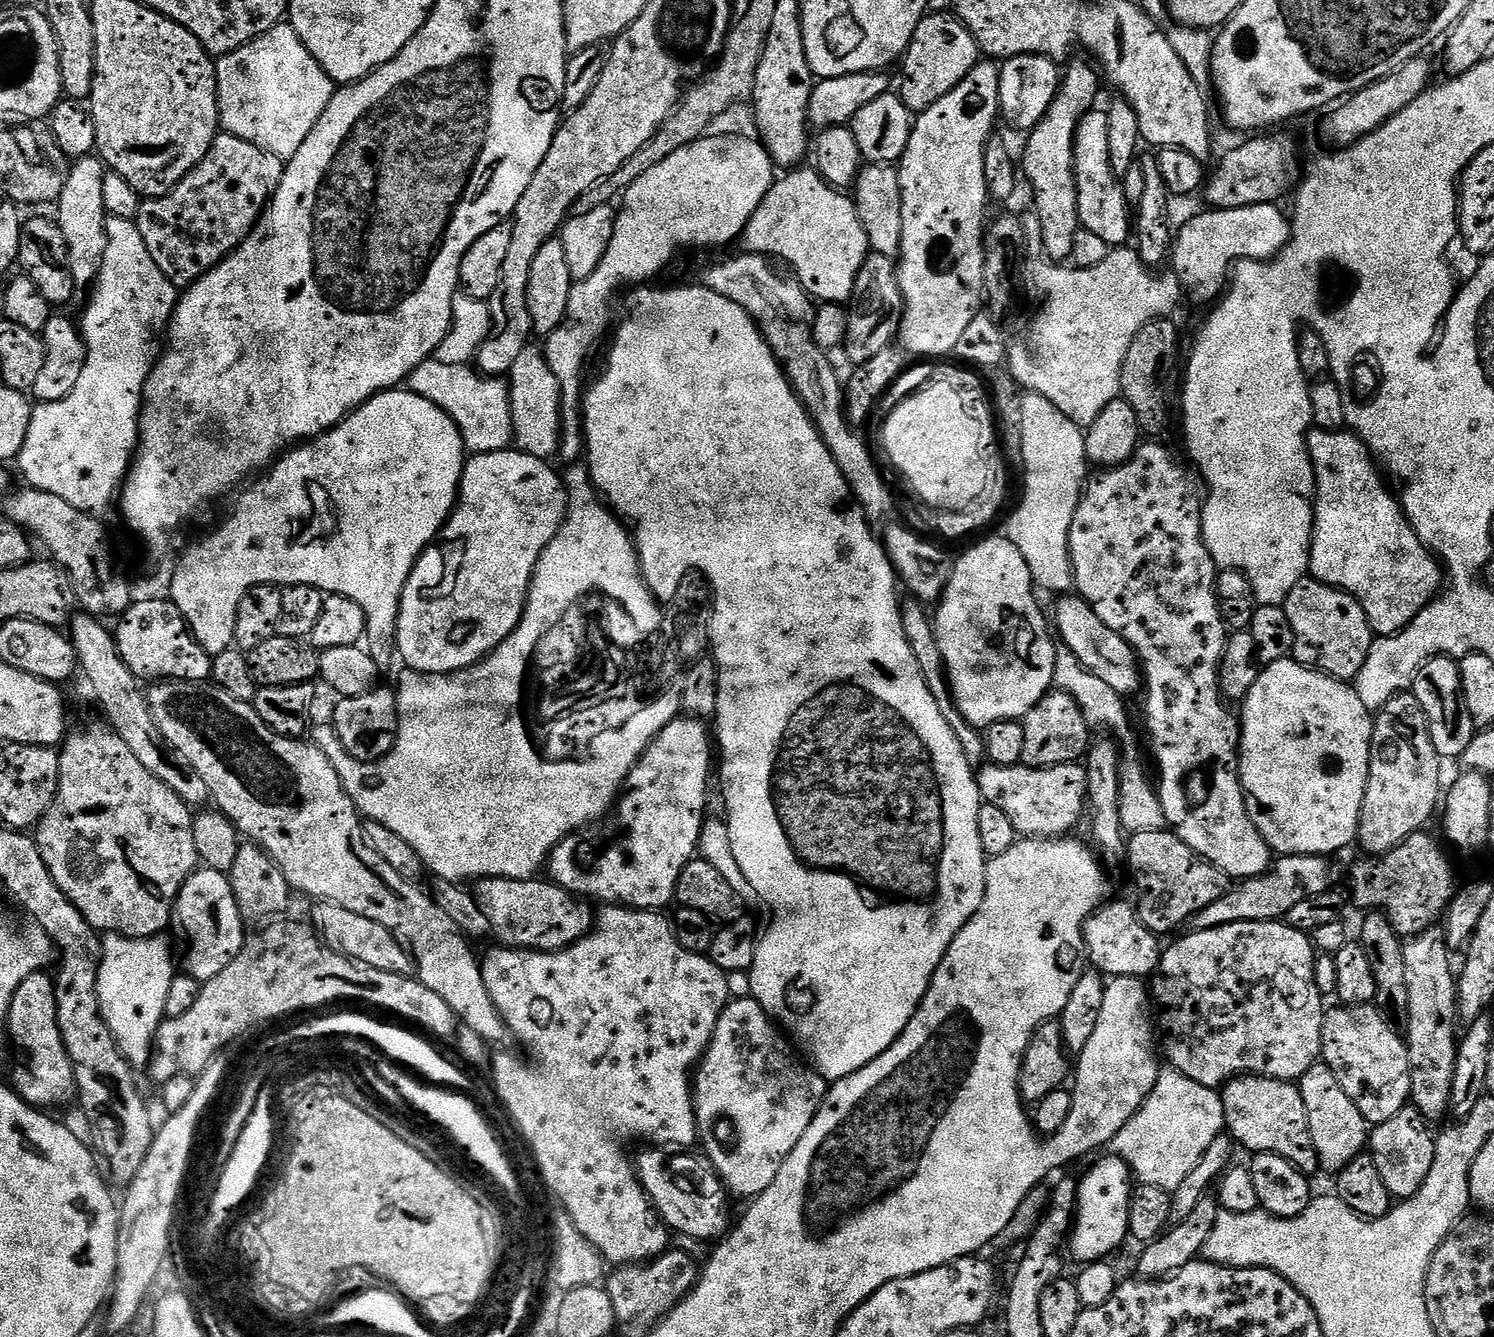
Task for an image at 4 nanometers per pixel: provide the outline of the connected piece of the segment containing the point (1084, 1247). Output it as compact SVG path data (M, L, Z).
M1107 1154L1084 1177L1079 1177L1076 1189L1076 1221L1072 1224L1072 1237L1067 1237L1066 1248L1072 1251L1077 1265L1094 1264L1097 1260L1108 1260L1111 1252L1116 1252L1129 1239L1128 1223L1130 1222L1130 1198L1134 1187L1134 1177L1125 1160L1115 1154Z

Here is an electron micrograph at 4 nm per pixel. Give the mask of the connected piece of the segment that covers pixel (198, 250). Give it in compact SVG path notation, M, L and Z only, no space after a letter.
M227 134L217 135L206 158L202 158L197 168L186 174L182 182L178 182L173 192L145 199L140 205L140 213L136 215L135 222L142 234L142 240L146 242L146 250L150 250L150 258L154 258L158 270L162 270L162 274L166 274L166 278L170 278L177 289L184 290L207 275L211 268L217 268L260 221L260 216L282 182L284 165L285 161L242 138Z

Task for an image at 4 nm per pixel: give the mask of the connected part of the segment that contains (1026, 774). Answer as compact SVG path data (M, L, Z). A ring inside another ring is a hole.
M985 763L979 769L976 785L980 787L980 799L985 804L998 806L1004 811L1010 822L1014 822L1014 830L1024 838L1064 838L1080 820L1080 815L1085 815L1088 787L1086 786L1086 770L1083 763L1063 764L1049 768L1028 768L1024 764L1011 764L998 766Z

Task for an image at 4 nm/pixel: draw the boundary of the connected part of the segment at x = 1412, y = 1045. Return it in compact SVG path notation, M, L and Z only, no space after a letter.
M1433 926L1431 928L1427 928L1422 934L1418 934L1417 936L1411 937L1404 945L1404 961L1406 962L1406 998L1410 1002L1410 1014L1408 1015L1408 1026L1406 1031L1403 1033L1404 1043L1408 1045L1408 1057L1410 1058L1410 1094L1412 1095L1412 1099L1410 1101L1411 1107L1414 1107L1420 1111L1424 1115L1424 1119L1429 1122L1435 1122L1435 1120L1440 1120L1445 1115L1446 1117L1449 1115L1451 1106L1452 1106L1452 1083L1454 1082L1454 1062L1456 1061L1456 1046L1458 1043L1458 1017L1456 1015L1456 978L1457 973L1454 971L1454 964L1452 968L1452 956L1453 953L1450 951L1448 947L1448 937L1446 935L1445 929L1440 926Z

